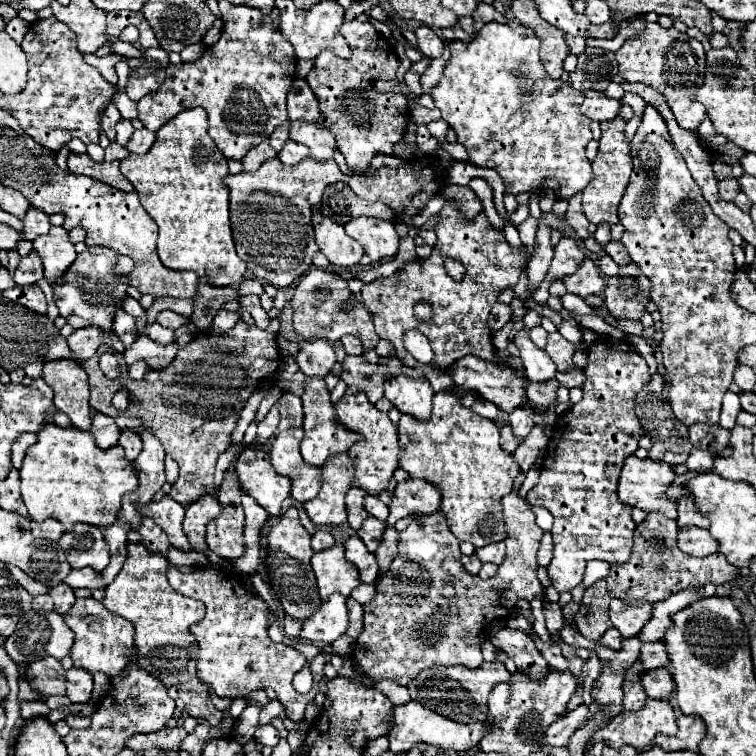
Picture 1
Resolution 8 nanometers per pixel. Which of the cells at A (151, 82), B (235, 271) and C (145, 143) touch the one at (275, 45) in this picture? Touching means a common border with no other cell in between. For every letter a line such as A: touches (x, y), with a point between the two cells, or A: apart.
A: touches (158, 87)
B: touches (207, 127)
C: touches (148, 129)

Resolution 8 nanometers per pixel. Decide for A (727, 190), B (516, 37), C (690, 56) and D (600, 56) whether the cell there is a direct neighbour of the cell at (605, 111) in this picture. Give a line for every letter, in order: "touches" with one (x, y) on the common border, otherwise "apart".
A: apart
B: touches (580, 111)
C: apart
D: touches (594, 90)

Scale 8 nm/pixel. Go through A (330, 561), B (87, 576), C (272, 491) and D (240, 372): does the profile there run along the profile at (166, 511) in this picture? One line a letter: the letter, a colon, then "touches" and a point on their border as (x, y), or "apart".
A: apart
B: apart
C: apart
D: touches (176, 501)

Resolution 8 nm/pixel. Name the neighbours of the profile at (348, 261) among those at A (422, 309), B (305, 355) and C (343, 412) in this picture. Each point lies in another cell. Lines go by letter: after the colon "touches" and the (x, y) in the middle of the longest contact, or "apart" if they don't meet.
A: apart
B: apart
C: apart

